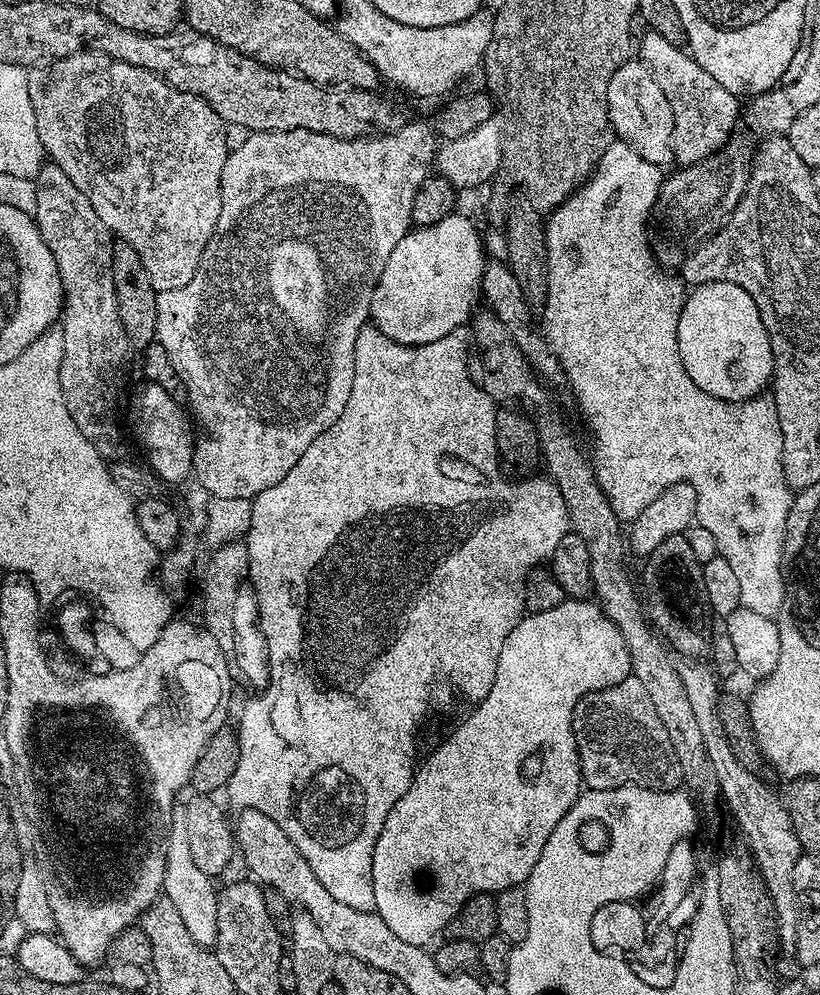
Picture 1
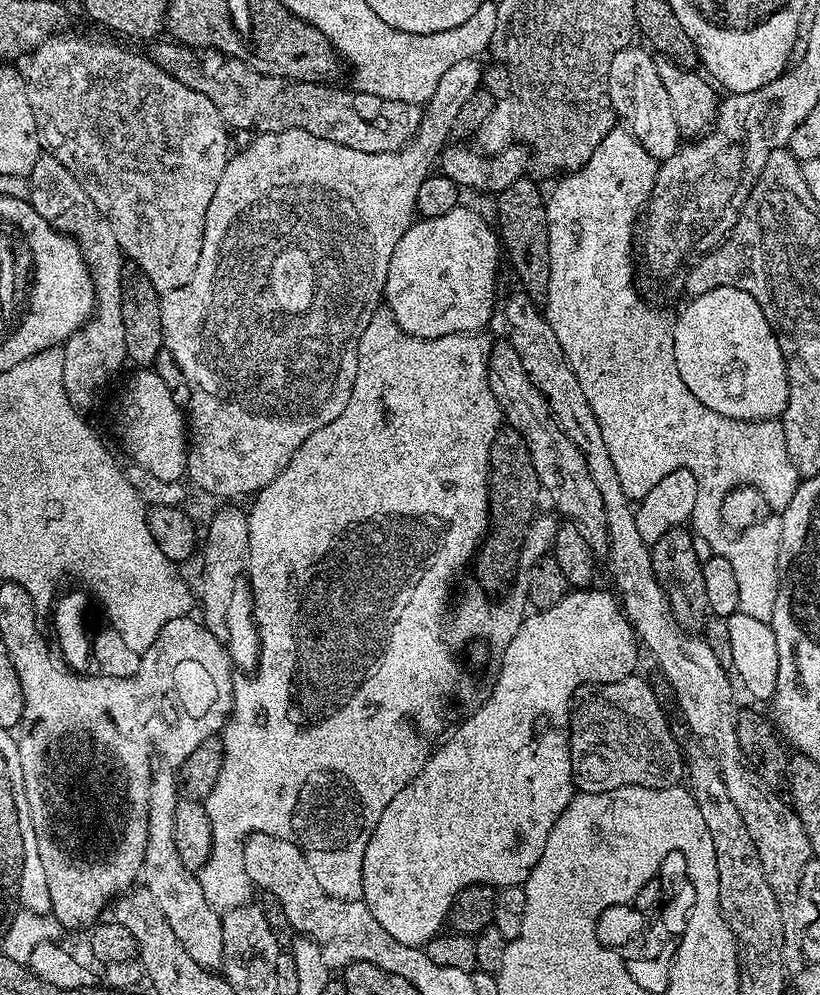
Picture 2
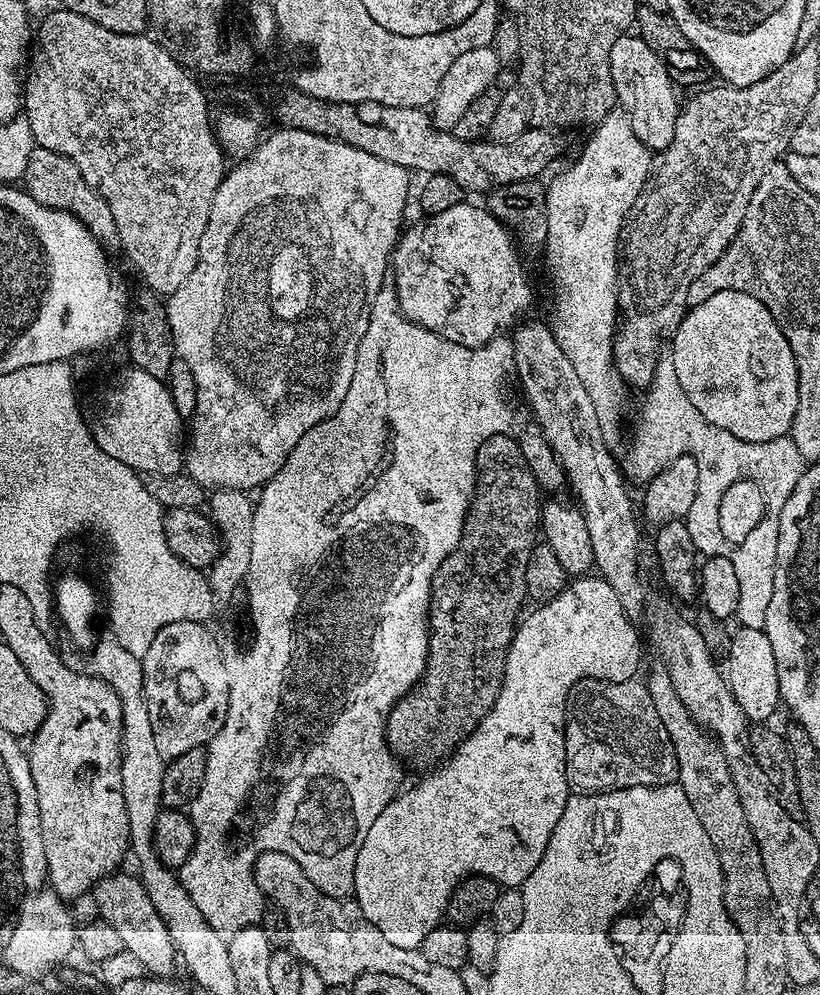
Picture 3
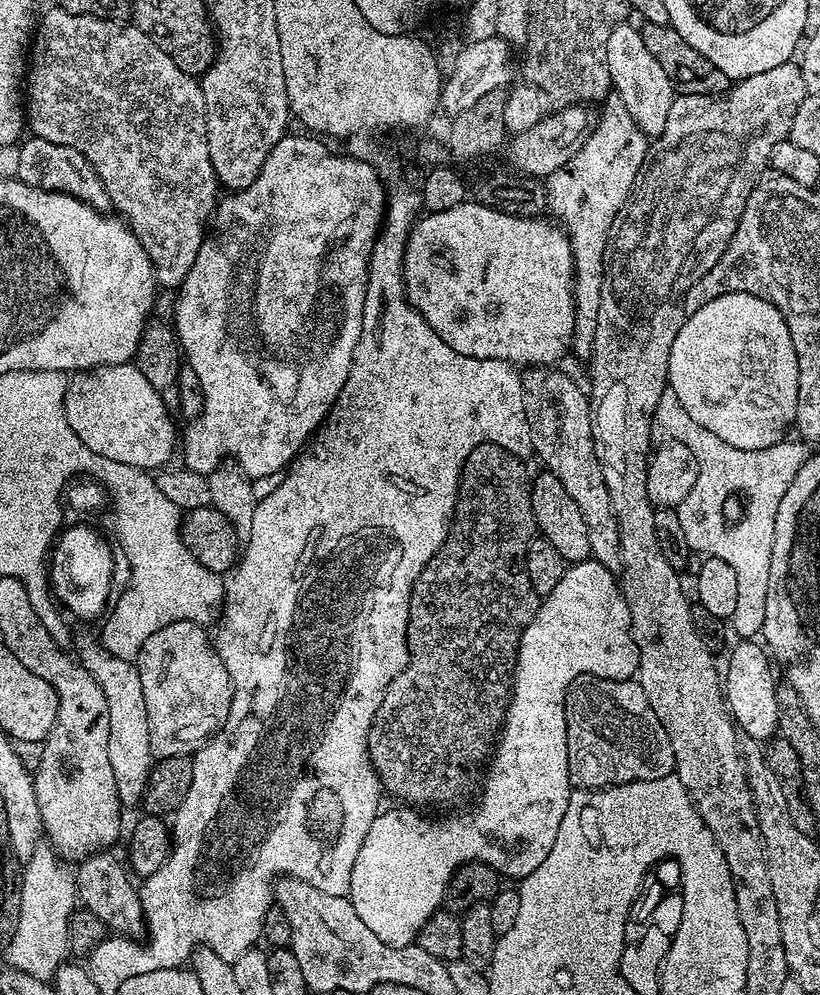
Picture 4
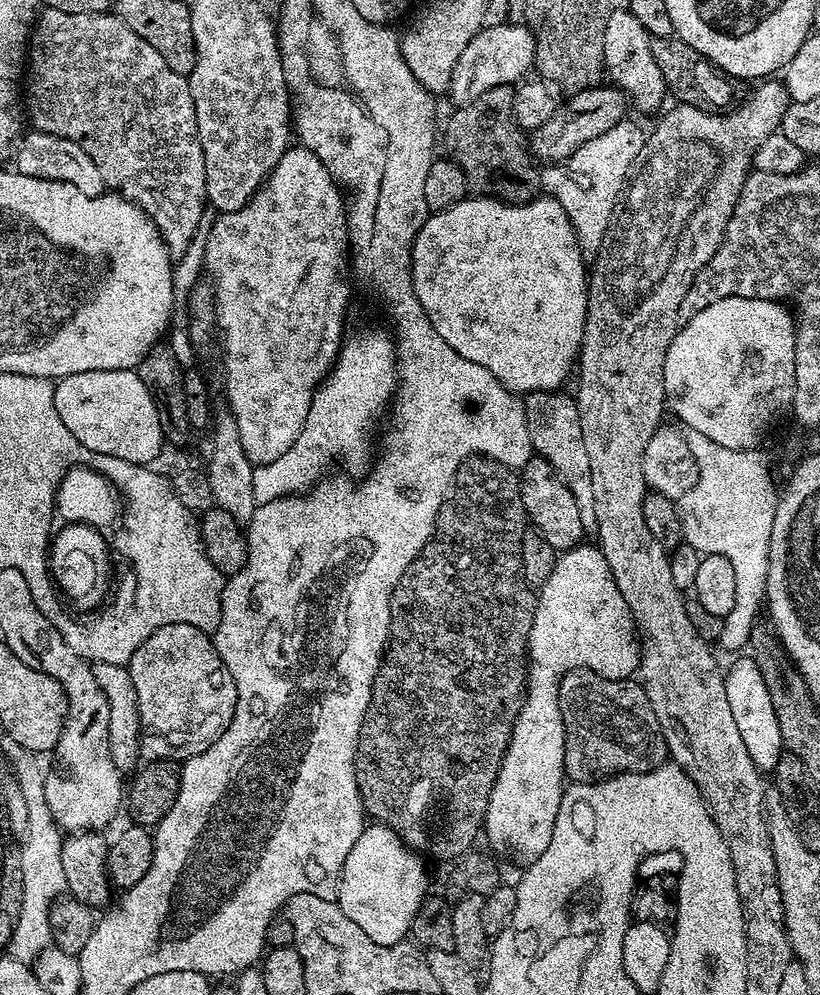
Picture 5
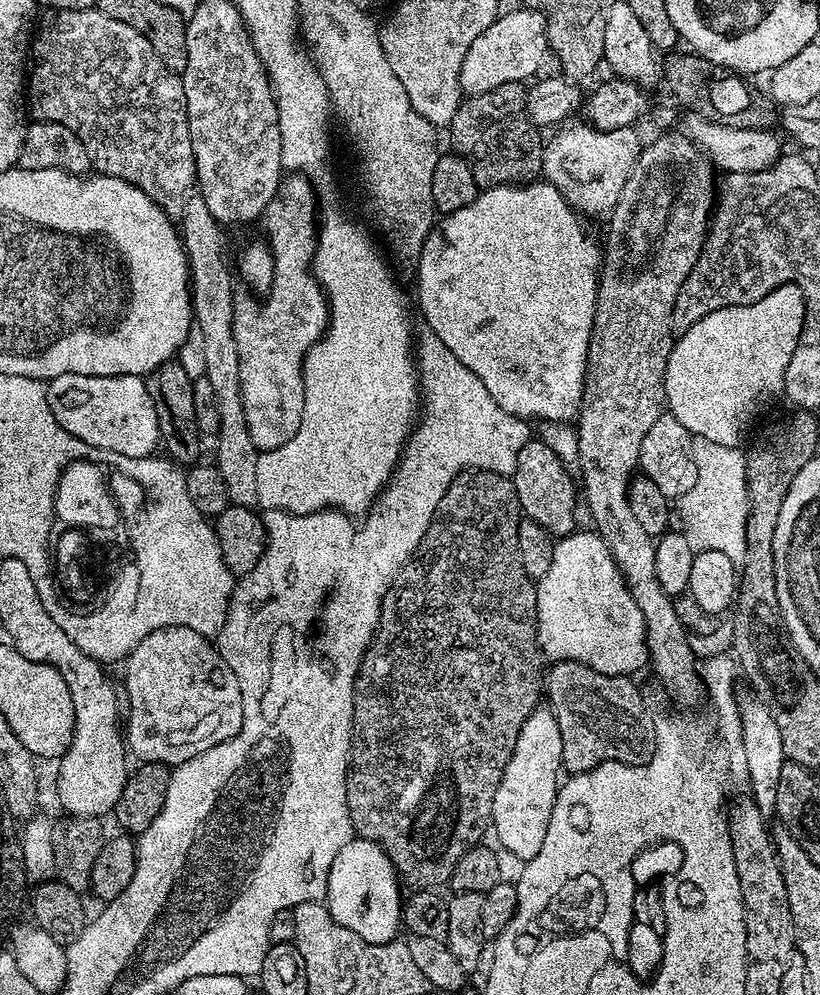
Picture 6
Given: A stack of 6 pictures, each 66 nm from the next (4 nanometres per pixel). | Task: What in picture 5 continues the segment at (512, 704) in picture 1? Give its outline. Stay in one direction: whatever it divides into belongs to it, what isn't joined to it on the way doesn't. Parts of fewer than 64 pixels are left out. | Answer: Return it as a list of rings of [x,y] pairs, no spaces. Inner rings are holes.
[[[588,542],[580,543],[578,547],[571,548],[569,552],[559,553],[556,558],[556,565],[554,566],[554,574],[550,574],[550,578],[546,578],[546,582],[539,585],[538,588],[534,626],[530,630],[530,638],[528,639],[528,692],[524,695],[524,705],[514,722],[510,746],[506,750],[506,758],[502,758],[502,770],[498,770],[498,778],[494,782],[494,790],[490,794],[490,802],[488,803],[484,827],[482,829],[483,835],[485,837],[488,835],[489,842],[493,844],[491,847],[501,857],[509,856],[514,863],[520,864],[519,866],[527,866],[538,858],[542,858],[542,854],[546,854],[546,846],[550,846],[550,838],[554,834],[554,822],[558,818],[558,806],[562,802],[566,787],[566,777],[564,775],[564,727],[562,726],[562,714],[560,713],[560,703],[558,702],[558,690],[560,689],[561,678],[575,668],[589,668],[600,676],[605,676],[611,680],[626,680],[637,675],[639,666],[640,642],[636,624],[632,620],[632,611],[630,610],[630,606],[626,606],[626,598],[622,598],[622,590],[618,590],[618,586],[610,574],[610,566],[606,562],[604,553],[600,551],[599,547],[592,545],[591,548]],[[379,822],[369,823],[350,854],[346,854],[334,899],[342,914],[370,942],[390,946],[401,943],[411,933],[414,918],[429,895],[428,872],[419,859],[423,860],[393,828]]]

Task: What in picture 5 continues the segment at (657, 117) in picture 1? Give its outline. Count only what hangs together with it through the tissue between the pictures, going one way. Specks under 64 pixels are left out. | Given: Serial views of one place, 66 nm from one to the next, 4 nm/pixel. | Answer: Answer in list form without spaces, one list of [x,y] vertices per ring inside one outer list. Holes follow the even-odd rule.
[[[627,10],[615,12],[610,14],[606,22],[604,70],[610,80],[612,76],[611,83],[624,91],[635,111],[637,108],[640,112],[659,113],[665,107],[664,96],[669,95],[669,90],[664,81],[664,75],[662,70],[658,70],[658,62],[654,62],[652,42],[648,32],[642,26],[642,22],[634,18],[632,12]]]

